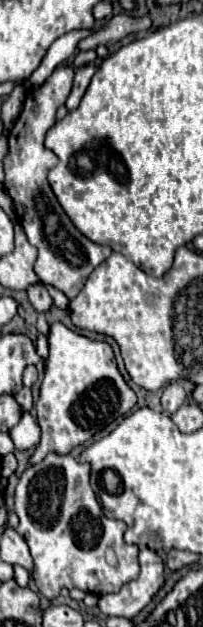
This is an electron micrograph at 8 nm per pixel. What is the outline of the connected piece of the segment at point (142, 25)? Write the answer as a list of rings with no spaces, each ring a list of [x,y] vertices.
[[[113,16],[105,28],[99,28],[97,32],[93,32],[91,36],[83,38],[79,42],[79,50],[93,50],[97,48],[99,44],[115,44],[119,42],[121,38],[125,38],[127,34],[131,32],[145,32],[151,28],[151,20],[149,16],[143,16],[143,18],[131,18],[131,16]]]

